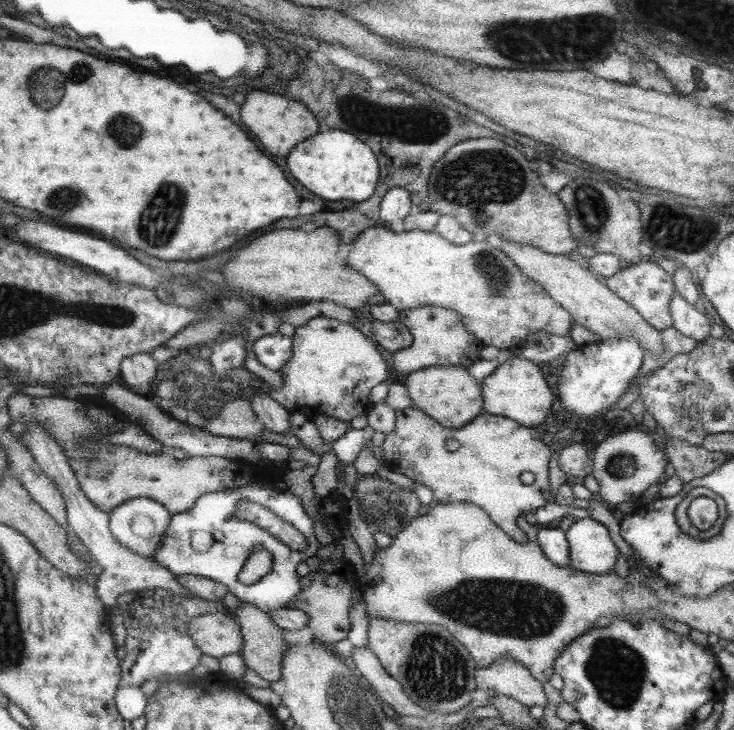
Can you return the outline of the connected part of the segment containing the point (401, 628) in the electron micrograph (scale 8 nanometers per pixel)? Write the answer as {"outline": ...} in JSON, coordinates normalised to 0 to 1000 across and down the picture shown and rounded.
{"outline":[[[510,847],[503,849],[501,875],[500,888],[515,901],[529,923],[545,934],[561,962],[569,962],[575,970],[599,978],[638,970],[643,948],[649,945],[647,904],[605,858]]]}

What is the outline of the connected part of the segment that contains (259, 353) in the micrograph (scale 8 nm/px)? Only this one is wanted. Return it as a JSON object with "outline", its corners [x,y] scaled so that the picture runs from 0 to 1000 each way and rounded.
{"outline":[[[379,455],[362,459],[346,468],[346,486],[357,500],[372,508],[384,510],[398,492],[401,482],[399,462]]]}

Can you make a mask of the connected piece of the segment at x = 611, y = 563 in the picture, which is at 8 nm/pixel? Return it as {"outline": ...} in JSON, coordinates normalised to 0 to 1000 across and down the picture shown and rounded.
{"outline":[[[801,707],[782,712],[770,730],[779,778],[800,786],[828,786],[837,781],[843,749],[827,719]]]}

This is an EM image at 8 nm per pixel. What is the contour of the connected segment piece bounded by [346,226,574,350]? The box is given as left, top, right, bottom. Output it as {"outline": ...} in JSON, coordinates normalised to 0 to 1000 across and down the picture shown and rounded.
{"outline":[[[510,310],[492,318],[482,332],[471,355],[481,368],[504,384],[537,422],[561,425],[578,419],[610,422],[627,427],[632,444],[663,474],[681,479],[707,477],[717,468],[719,458],[730,453],[764,462],[774,460],[782,438],[778,429],[759,414],[733,386],[717,381],[711,368],[684,341],[670,338],[662,329],[643,329],[631,336],[610,332],[609,325],[593,316],[576,315],[535,318],[530,311]]]}

